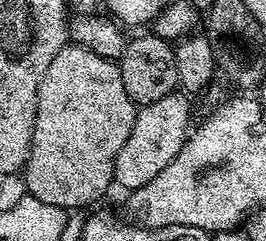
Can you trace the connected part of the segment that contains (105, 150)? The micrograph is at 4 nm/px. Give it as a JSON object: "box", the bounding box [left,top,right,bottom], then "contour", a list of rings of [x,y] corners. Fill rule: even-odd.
{"box":[22,44,137,211],"contour":[[[65,44],[50,59],[50,67],[46,67],[38,87],[32,146],[28,163],[22,170],[24,185],[28,188],[25,190],[42,199],[42,203],[54,203],[54,207],[65,211],[80,209],[98,200],[108,188],[113,188],[118,151],[122,151],[130,127],[134,127],[137,108],[136,102],[126,95],[126,87],[122,87],[120,66],[113,58],[98,55],[84,45]]]}

